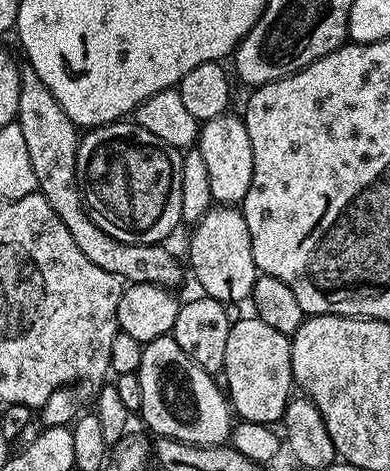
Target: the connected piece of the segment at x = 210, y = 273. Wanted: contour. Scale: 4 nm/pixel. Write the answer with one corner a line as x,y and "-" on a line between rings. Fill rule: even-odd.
237,206
210,207
192,232
189,264
193,267
193,276
201,287
200,291
226,306
234,306
240,300
248,301
259,273
251,254
251,234
247,230
244,211

